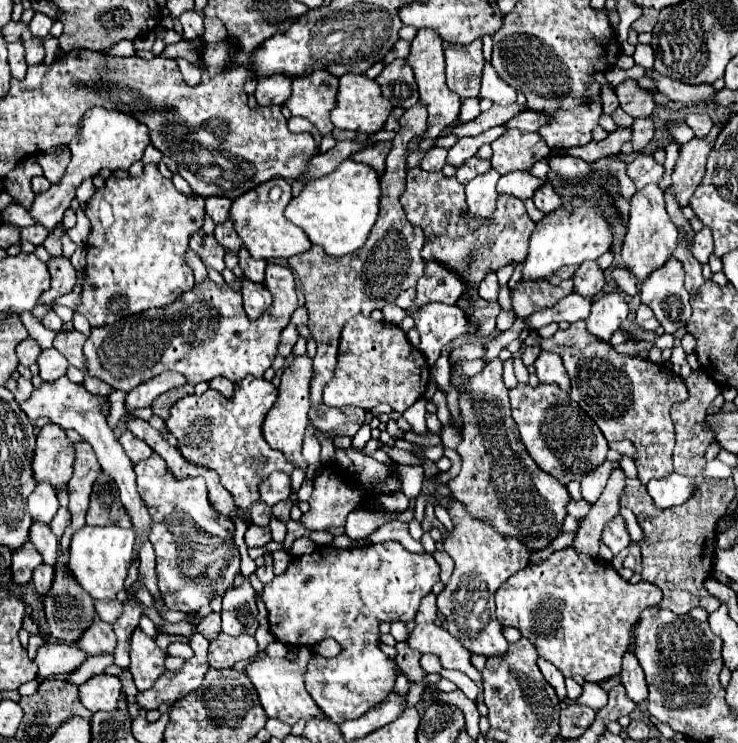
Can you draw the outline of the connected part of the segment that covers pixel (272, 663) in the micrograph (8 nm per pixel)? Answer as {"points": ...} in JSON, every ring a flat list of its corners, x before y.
{"points":[[303,648,297,660,287,660,287,658,263,658,257,662,251,662,245,666,245,674,249,674,249,680,253,682,259,702,263,710,267,712,269,718,277,718,285,724,295,724,299,718,313,718,313,716,323,716,323,712,317,708,309,692,305,690,303,684,303,672,309,660,309,650]]}

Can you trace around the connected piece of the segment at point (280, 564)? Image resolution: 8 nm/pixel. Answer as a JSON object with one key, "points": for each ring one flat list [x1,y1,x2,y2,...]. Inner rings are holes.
{"points":[[283,550,273,552,273,568,275,575,283,574,289,564,291,564,291,556,289,556,287,552,283,552]]}

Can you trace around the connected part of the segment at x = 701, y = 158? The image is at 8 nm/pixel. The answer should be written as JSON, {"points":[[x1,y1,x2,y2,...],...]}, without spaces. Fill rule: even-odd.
{"points":[[715,124,715,128,705,138,693,138,691,142,683,144,679,150,679,160,675,164,675,170,671,174,673,184,665,194,673,194,679,206,687,206,689,198,693,196,695,188,699,186,703,174,705,174,705,160,709,150,713,148,713,142,717,138,721,124]]}

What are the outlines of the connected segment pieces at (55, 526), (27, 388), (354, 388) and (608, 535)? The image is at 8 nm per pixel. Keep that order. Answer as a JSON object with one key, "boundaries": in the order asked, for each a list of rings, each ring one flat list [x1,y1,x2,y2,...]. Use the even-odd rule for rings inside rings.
{"boundaries":[[[61,506,61,508,57,510,57,514,55,514,55,518,51,520,49,528,51,528,51,532,55,532,57,540,61,540,63,532,65,532,65,528,67,528,69,524,71,524,71,514,69,514,69,510,67,510,65,506]],[[19,378,19,388,17,388,17,392,15,392,15,400,19,402,19,404,23,404,23,402,27,402,29,400,29,396,31,396,31,392,33,392,33,384,31,384,31,380,25,380,25,378]],[[355,316,345,324,339,344,337,368,333,378,323,390,323,404,327,406,359,406,371,410,379,404,389,404,395,412,403,414,427,390,429,364,417,348,413,348,405,332,389,322]],[[615,516,605,528,603,528,603,538,601,538,613,554,619,554,623,548,629,546,629,534,625,530,625,522,621,516]]]}

